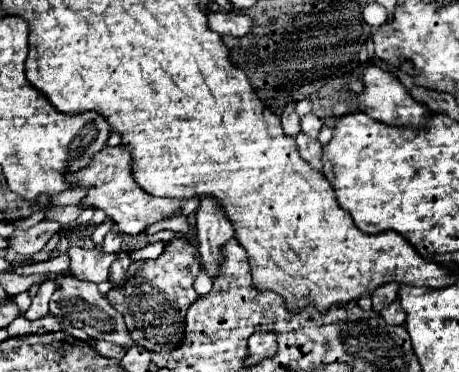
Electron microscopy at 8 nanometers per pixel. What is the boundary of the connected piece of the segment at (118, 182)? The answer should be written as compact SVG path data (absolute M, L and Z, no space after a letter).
M105 145L97 155L93 155L87 167L83 167L77 173L69 173L67 179L69 183L73 183L73 187L87 189L87 195L81 199L81 207L93 207L105 211L107 219L111 219L121 233L129 235L137 235L145 231L145 227L173 215L191 215L199 207L199 199L167 199L167 197L153 197L141 191L141 187L133 183L131 155L123 145L117 147Z

